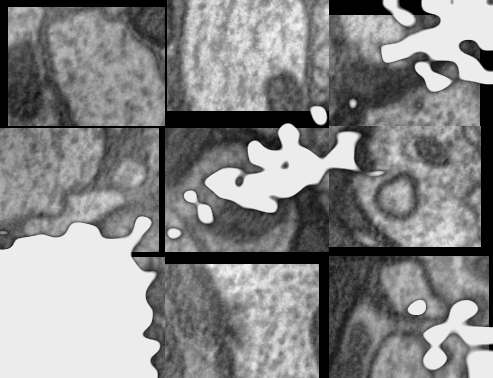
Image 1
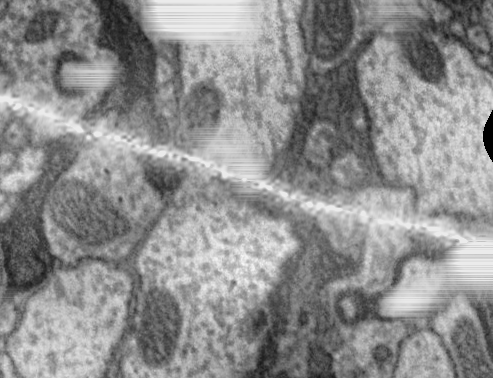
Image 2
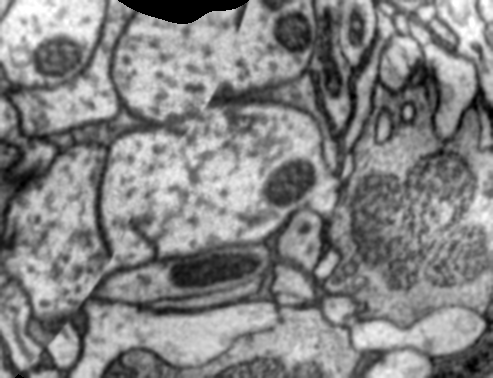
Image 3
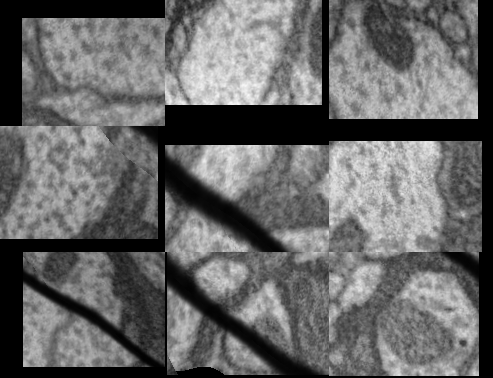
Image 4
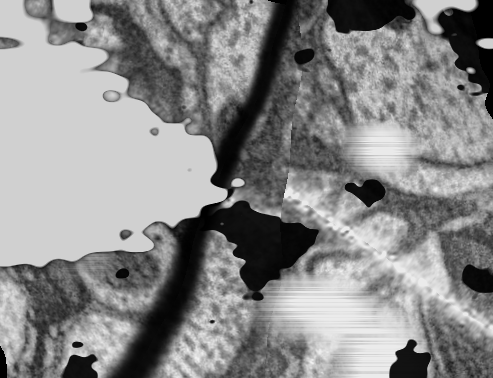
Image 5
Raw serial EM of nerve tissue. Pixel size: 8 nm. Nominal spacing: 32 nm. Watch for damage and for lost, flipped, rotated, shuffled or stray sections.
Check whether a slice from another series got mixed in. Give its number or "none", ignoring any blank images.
3

